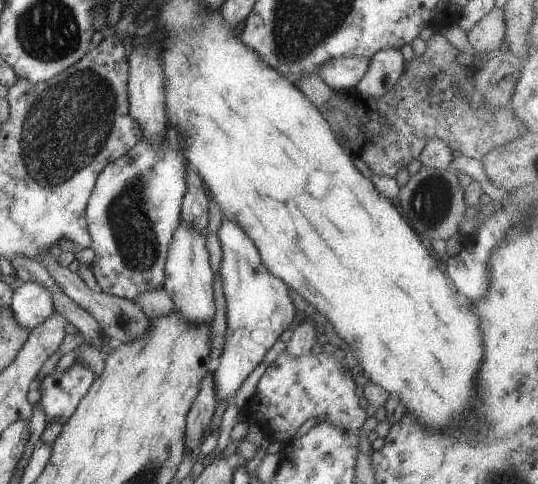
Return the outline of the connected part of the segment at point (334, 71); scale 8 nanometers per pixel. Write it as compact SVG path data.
M354 56L351 58L337 58L333 62L327 61L327 63L319 69L318 75L334 91L344 93L355 88L355 85L363 79L369 69L369 63L371 63L371 59L367 57Z

